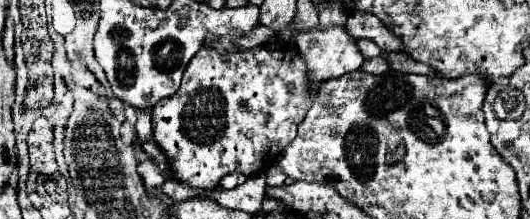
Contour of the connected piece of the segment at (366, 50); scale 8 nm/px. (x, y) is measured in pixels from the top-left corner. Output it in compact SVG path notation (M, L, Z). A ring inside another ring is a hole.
M361 39L361 41L357 41L357 47L359 47L359 51L361 51L361 55L363 55L365 59L371 59L371 57L381 55L381 49L379 49L379 47L377 47L373 41Z

